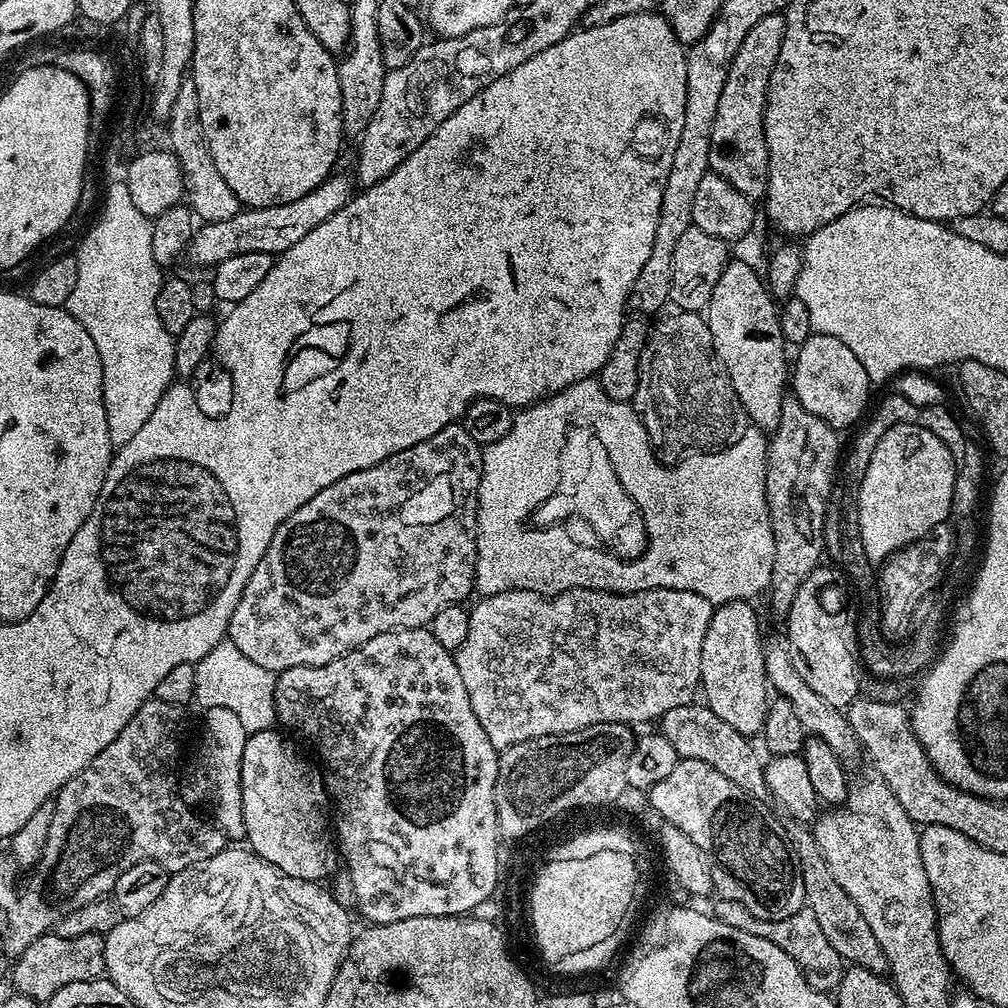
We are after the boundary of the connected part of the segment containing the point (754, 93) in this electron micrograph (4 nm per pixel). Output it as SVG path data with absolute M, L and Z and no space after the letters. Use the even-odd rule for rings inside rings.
M778 12L762 18L762 22L758 22L750 34L746 34L742 46L738 46L738 54L734 54L728 67L726 86L722 86L722 98L718 98L718 114L714 114L714 130L710 134L709 169L753 202L759 201L759 196L761 199L768 191L764 107L770 74L774 74L774 62L778 62L783 37L784 17Z

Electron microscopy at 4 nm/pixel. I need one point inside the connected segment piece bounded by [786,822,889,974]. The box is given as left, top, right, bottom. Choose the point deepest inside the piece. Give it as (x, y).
(845, 929)

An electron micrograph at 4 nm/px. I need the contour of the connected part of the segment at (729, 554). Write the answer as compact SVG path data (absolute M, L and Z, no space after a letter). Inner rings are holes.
M596 378L580 380L547 397L546 402L536 404L536 412L530 412L526 407L517 411L512 417L512 429L501 440L483 449L482 478L476 499L475 591L480 592L481 597L514 590L556 596L571 588L589 588L599 592L641 592L651 588L669 588L690 590L706 598L713 606L731 600L753 598L771 585L774 570L774 534L766 502L769 443L765 429L749 426L746 434L742 434L734 446L724 448L721 452L692 454L673 463L676 464L673 468L667 468L656 461L658 456L640 413L631 403L611 400ZM580 404L596 404L596 420L590 427L602 442L622 486L632 495L644 515L648 546L634 560L614 556L600 546L584 552L584 548L572 548L572 544L564 544L564 536L560 536L560 532L547 532L544 526L520 524L520 520L527 521L531 517L535 512L533 504L543 500L549 491L548 484L532 484L530 459L536 456L536 436L544 436L544 432L536 432L536 428L540 428L540 420L550 413L559 418L583 417L585 412Z

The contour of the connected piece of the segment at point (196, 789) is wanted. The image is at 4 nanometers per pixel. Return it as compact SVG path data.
M210 708L203 713L204 725L200 728L200 745L196 748L196 769L192 772L192 781L186 784L186 796L193 805L209 804L212 807L214 823L225 837L240 842L246 836L246 818L242 814L242 750L250 733L242 721L230 710Z

